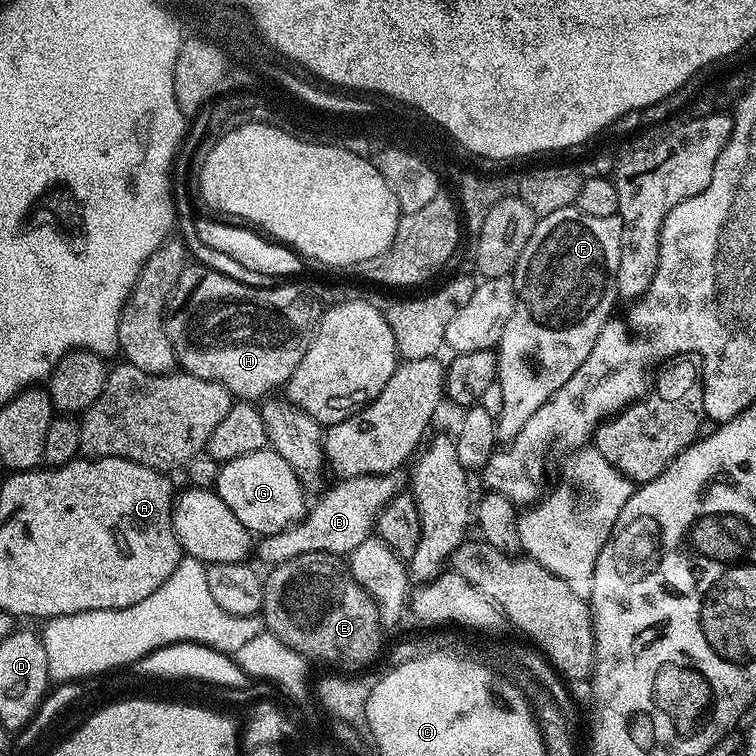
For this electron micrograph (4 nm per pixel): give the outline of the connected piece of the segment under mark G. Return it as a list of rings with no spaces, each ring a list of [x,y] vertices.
[[[269,447],[223,461],[214,490],[234,513],[234,518],[238,518],[238,522],[242,522],[242,526],[246,526],[246,530],[257,537],[278,534],[292,527],[299,523],[306,511],[304,485],[294,470],[290,470],[286,458]]]

